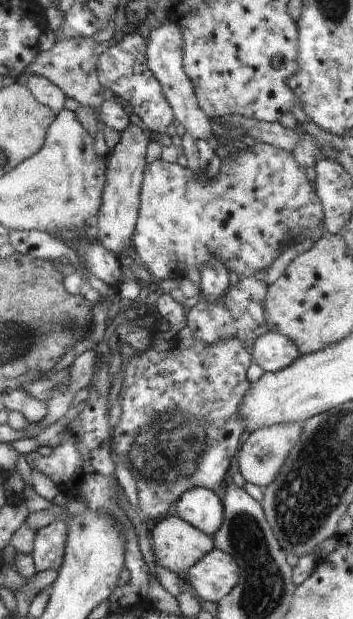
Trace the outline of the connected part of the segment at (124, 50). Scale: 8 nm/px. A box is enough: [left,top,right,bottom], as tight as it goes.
[100,30,177,133]

